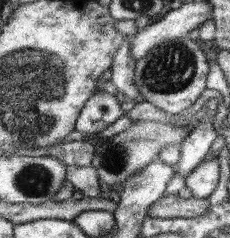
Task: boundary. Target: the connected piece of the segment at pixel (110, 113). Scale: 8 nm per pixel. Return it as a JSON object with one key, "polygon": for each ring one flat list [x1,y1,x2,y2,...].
{"polygon":[[96,91,87,101,76,120,75,130,84,135,93,135,104,131,127,113,121,108,116,96,106,91]]}

